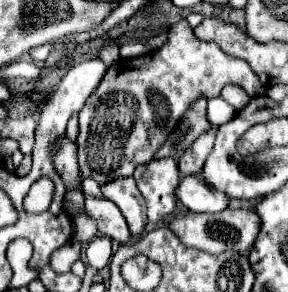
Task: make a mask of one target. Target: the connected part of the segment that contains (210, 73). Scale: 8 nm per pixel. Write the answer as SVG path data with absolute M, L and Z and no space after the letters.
M182 19L178 21L176 25L170 27L168 31L168 43L164 47L160 47L160 51L154 51L154 53L148 53L148 55L142 55L142 57L136 57L136 59L120 59L116 61L114 65L108 67L104 79L100 81L100 85L96 87L92 99L88 99L88 103L84 105L84 111L80 111L80 137L78 137L78 167L80 167L80 179L86 179L86 177L92 177L98 185L104 185L104 183L110 183L114 179L122 179L122 177L132 177L136 165L140 163L148 163L152 159L152 155L160 149L160 143L164 143L164 139L172 133L172 129L176 127L176 123L182 119L184 111L200 97L204 95L206 99L212 99L212 97L218 97L218 93L222 91L222 87L226 85L238 85L242 87L250 97L258 97L258 95L266 95L266 87L260 83L260 79L256 79L254 71L248 67L248 63L244 63L242 59L236 59L236 57L230 57L226 53L220 53L216 45L210 45L210 43L204 43L200 39L194 37L192 29L188 27L188 23Z

